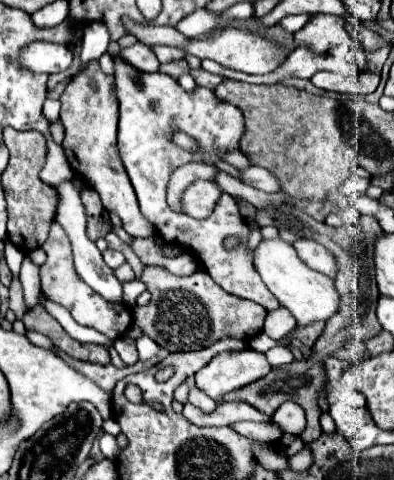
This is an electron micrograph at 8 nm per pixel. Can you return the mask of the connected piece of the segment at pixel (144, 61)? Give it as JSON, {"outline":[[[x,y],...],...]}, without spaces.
{"outline":[[[136,42],[130,48],[122,48],[120,58],[124,58],[124,62],[130,62],[130,66],[140,72],[158,72],[158,66],[160,66],[154,52],[142,42]]]}

